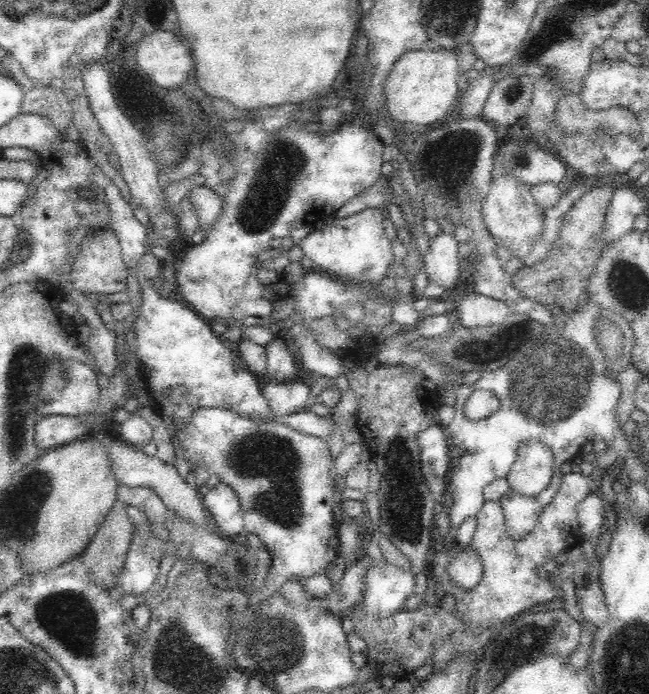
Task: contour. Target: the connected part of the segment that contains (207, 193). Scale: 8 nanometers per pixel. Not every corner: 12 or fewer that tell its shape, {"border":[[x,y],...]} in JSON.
{"border":[[194,186],[187,198],[195,207],[199,228],[208,232],[218,218],[222,193]]}

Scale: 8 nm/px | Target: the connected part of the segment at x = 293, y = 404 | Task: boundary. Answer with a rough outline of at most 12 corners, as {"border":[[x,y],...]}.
{"border":[[269,382],[260,390],[276,418],[303,412],[304,382]]}

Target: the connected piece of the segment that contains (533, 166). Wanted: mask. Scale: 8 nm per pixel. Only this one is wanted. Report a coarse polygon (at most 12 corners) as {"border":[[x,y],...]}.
{"border":[[504,139],[493,176],[508,173],[533,187],[556,186],[566,166],[537,145]]}

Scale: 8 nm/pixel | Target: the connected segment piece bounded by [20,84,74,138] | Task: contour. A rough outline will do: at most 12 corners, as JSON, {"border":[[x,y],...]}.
{"border":[[56,87],[23,89],[20,114],[46,116],[66,138],[70,101]]}

